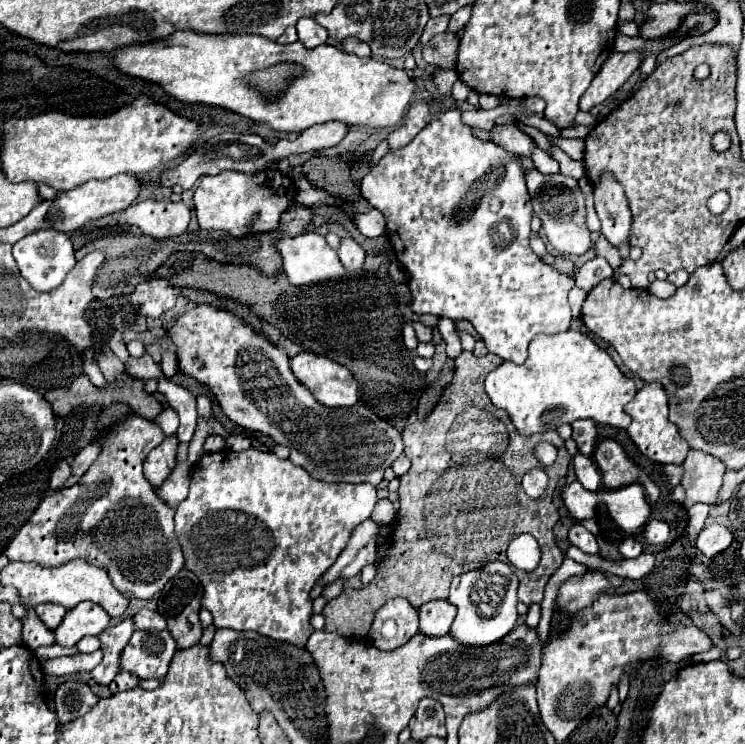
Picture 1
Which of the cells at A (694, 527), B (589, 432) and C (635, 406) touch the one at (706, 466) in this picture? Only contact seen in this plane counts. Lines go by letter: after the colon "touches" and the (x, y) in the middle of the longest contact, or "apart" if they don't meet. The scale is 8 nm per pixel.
A: touches (699, 502)
B: apart
C: touches (685, 456)

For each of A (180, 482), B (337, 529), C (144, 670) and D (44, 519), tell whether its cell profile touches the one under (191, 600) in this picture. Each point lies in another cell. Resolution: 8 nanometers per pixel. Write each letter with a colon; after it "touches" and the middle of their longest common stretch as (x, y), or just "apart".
A: apart
B: touches (200, 582)
C: touches (173, 637)
D: touches (171, 578)

